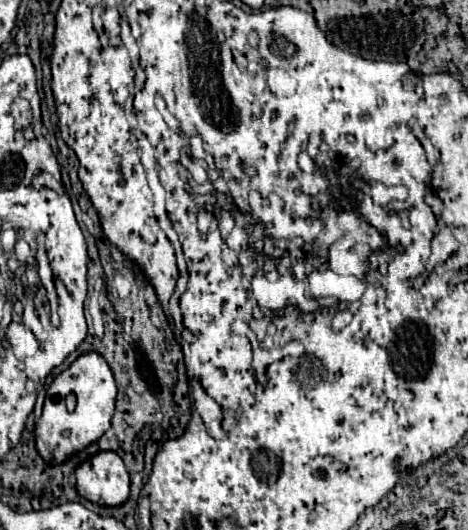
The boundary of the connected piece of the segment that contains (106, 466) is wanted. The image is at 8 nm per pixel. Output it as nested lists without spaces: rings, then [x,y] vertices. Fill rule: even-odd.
[[[104,451],[76,469],[76,489],[88,501],[102,507],[120,507],[130,497],[130,475],[122,459]]]

